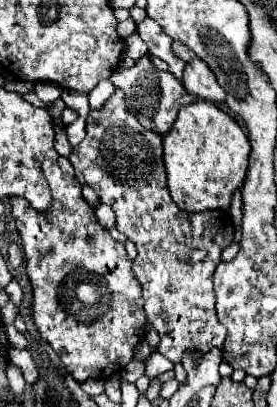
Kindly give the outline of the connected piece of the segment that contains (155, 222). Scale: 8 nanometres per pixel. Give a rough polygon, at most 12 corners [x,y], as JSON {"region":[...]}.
{"region":[[121,90],[69,160],[137,246],[159,352],[223,348],[225,210],[187,214]]}

